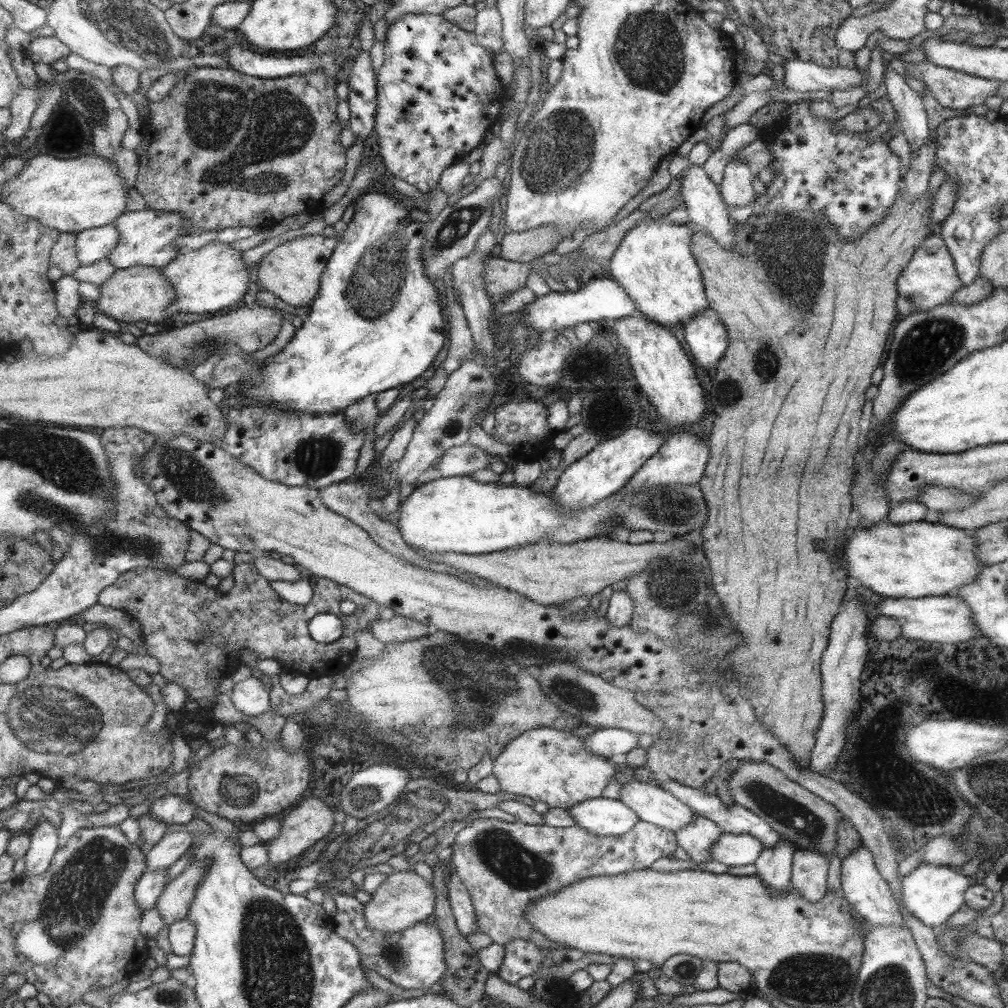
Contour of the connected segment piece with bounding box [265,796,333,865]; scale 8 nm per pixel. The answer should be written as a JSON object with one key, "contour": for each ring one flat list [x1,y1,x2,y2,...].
{"contour":[[309,796,299,802,294,810,281,815,280,833,265,843,268,863,280,865,285,860,301,854,319,838,329,834,333,826,331,810,323,801]]}

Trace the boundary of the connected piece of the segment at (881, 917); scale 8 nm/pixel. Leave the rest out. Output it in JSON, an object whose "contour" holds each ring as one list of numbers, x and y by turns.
{"contour":[[863,847,852,851,840,864,842,898,849,902,851,908,861,915,865,923,871,926,902,926,903,917,899,913,897,900,890,892,888,883,881,878,875,868,871,854]]}

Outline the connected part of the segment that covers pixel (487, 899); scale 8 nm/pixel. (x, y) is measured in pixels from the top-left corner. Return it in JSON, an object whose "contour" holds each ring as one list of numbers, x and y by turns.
{"contour":[[475,818,472,822,469,822,462,830,459,830,457,834,454,835,453,844,449,847,451,856,450,862,451,866,454,868,454,873,459,878,459,881,466,887,467,893,469,894,470,900,472,902,473,910,475,910,475,922,477,922,477,930,487,934,491,938,491,942,504,946,509,943,509,941,515,939,525,939,525,941,531,941,534,946,540,948,540,950,547,949,547,952,552,952,553,950,559,950,565,953,568,951,563,944,557,944,557,942,551,942,551,940,545,938,543,934,539,934,537,930,533,930,533,926,525,920,525,907,529,907,531,901,535,901,537,898,544,898,551,894,551,892,558,892,563,886,570,886,573,882,580,882,585,878,592,878,593,876,616,876,617,874,623,874,624,872,631,870,643,870,649,869,657,860,667,857,673,854,676,847,679,846,676,843,675,835,669,830,663,830,660,827,655,827,652,823,647,823,644,821,639,821,636,825,628,831,628,833,623,834,619,837,613,836,594,836,583,828,574,826,569,826,568,828,551,828,545,825,533,826,532,824,525,824,523,822,513,822,509,824,507,822,502,822,501,820,496,820,495,818]]}

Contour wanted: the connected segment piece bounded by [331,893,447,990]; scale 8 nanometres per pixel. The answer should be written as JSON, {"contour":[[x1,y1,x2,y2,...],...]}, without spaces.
{"contour":[[338,893,331,898,335,905,335,914,332,916,335,934,352,943,359,952,360,963,364,964,365,968,387,978,402,990,428,988,443,976,447,969,444,964,444,939,441,938,435,922,417,922,417,925,393,934,379,932,367,926,363,916,364,904,352,895]]}

